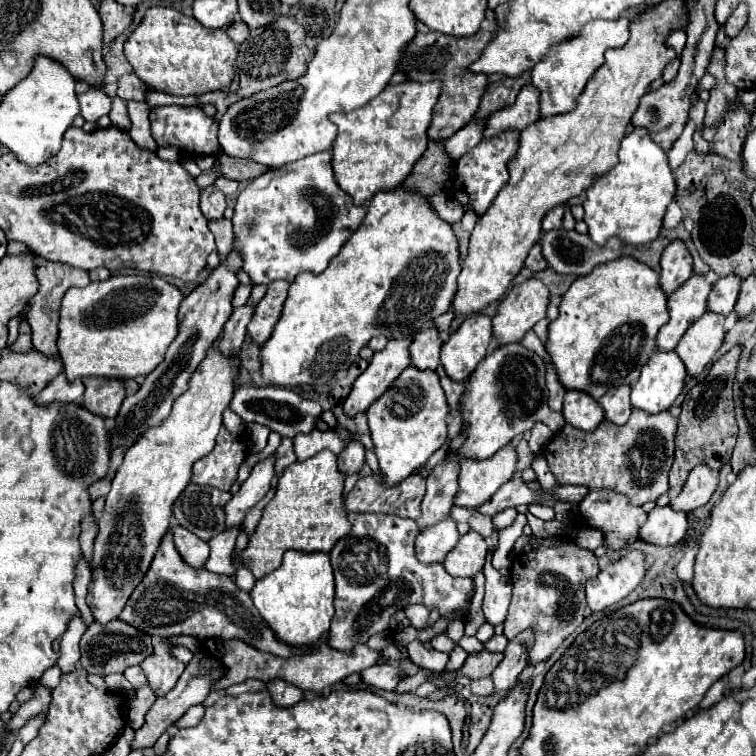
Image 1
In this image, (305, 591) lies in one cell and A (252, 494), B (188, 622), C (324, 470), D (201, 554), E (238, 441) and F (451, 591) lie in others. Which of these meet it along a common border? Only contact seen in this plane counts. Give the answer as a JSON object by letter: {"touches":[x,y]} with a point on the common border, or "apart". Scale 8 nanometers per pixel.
{"A":"apart","B":{"touches":[271,628]},"C":{"touches":[283,556]},"D":"apart","E":"apart","F":{"touches":[334,591]}}

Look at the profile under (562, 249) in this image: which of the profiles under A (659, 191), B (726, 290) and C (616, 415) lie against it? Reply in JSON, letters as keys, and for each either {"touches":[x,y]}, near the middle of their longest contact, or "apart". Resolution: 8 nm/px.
{"A":{"touches":[607,242]},"B":"apart","C":"apart"}

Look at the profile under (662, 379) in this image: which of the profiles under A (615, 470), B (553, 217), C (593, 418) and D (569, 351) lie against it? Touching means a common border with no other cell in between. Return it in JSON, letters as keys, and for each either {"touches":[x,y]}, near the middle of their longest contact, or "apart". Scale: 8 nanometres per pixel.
{"A":{"touches":[649,413]},"B":"apart","C":"apart","D":{"touches":[642,367]}}

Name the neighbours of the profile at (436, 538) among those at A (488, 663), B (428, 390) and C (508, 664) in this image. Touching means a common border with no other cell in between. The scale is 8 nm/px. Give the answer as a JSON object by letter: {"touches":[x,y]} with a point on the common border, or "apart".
{"A":"apart","B":"apart","C":"apart"}

